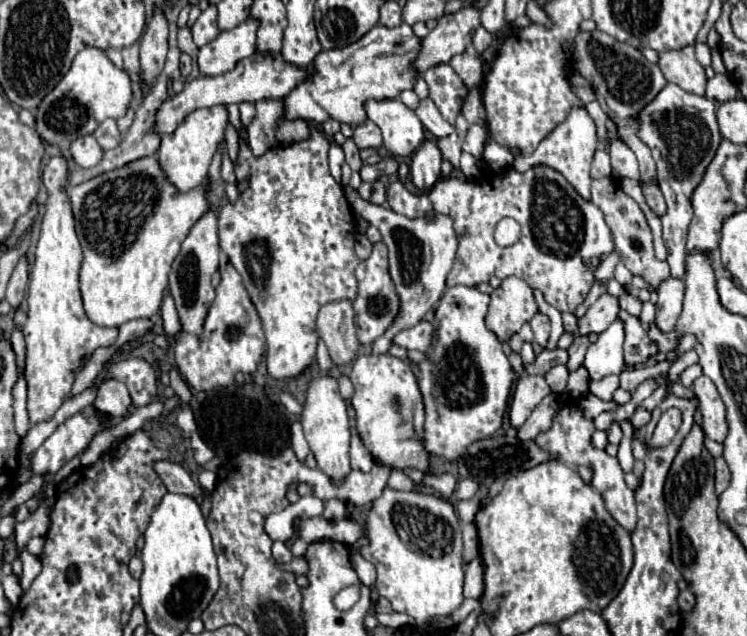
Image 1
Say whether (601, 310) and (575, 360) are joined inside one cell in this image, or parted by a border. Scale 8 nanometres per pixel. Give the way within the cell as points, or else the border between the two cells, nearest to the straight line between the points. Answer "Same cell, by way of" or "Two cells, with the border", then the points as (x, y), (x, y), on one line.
Two cells, with the border (567, 351), (571, 347), (571, 344), (577, 338), (583, 336), (589, 337)

